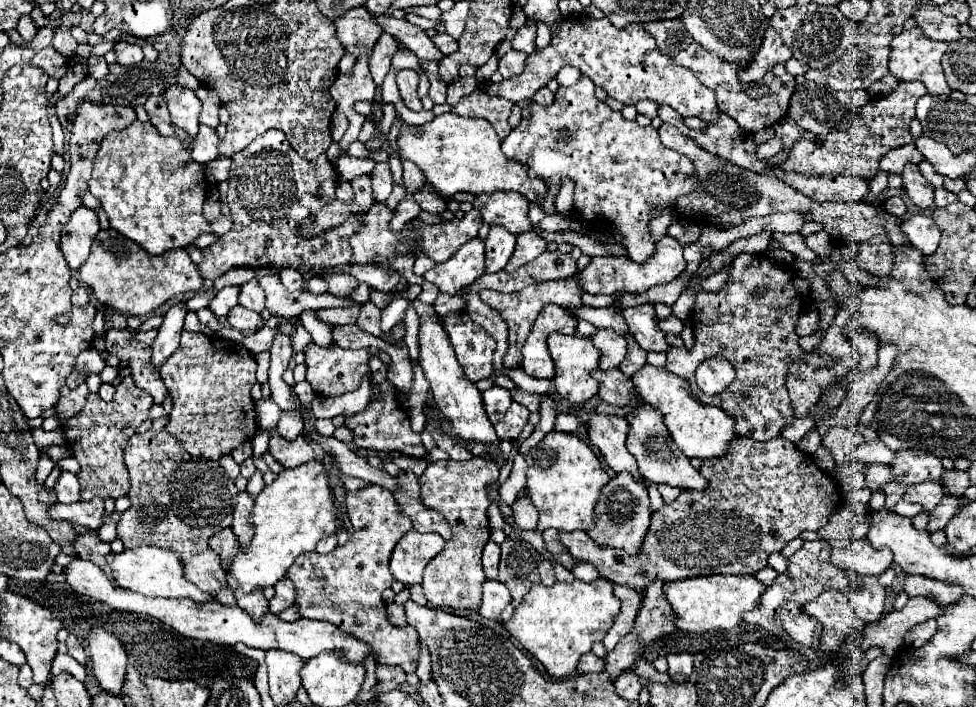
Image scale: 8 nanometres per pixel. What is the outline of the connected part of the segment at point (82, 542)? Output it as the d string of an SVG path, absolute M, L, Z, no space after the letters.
M86 531L86 533L78 533L76 539L74 539L74 549L76 549L76 555L80 559L88 559L88 561L94 561L98 567L102 567L108 577L110 577L110 571L108 571L108 565L106 565L106 553L110 553L110 543L102 541L98 531Z

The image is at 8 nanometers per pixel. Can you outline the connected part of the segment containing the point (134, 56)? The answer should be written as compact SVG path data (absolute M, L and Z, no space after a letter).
M118 43L114 47L116 51L116 61L120 65L136 65L144 59L144 53L142 53L142 47L140 45L130 45L130 43Z

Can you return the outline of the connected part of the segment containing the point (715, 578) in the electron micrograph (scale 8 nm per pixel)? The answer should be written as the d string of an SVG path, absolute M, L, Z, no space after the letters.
M706 575L706 577L690 577L680 581L664 583L666 599L676 617L674 625L680 631L722 631L736 627L742 619L740 613L756 607L760 593L764 593L766 585L760 583L754 575Z

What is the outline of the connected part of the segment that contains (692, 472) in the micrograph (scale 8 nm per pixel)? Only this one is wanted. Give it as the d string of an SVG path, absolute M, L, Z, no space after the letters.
M642 405L642 407L634 409L632 413L628 413L626 419L630 425L626 447L634 455L634 459L638 461L640 475L648 483L656 483L656 485L662 483L662 485L676 487L682 491L704 491L704 489L708 489L708 481L698 473L698 469L690 463L690 459L672 443L672 437L668 435L668 429L664 427L660 411L656 411L654 407Z

